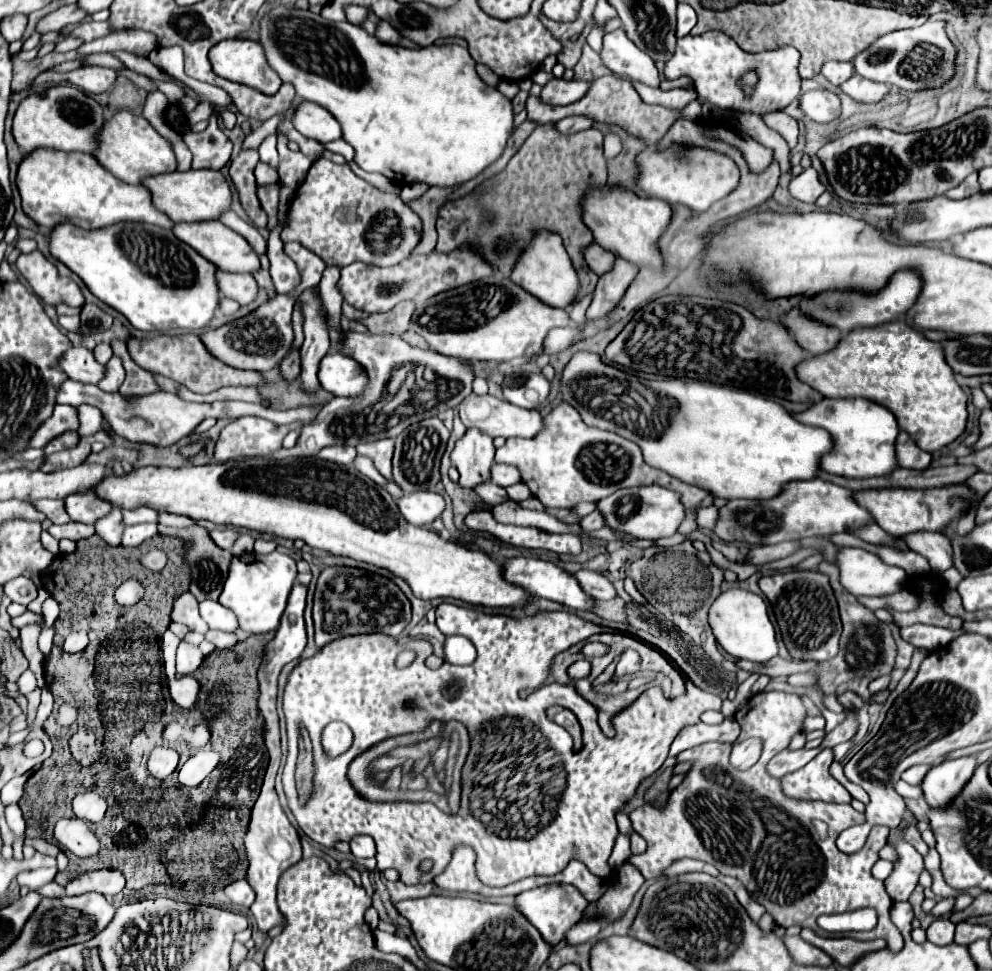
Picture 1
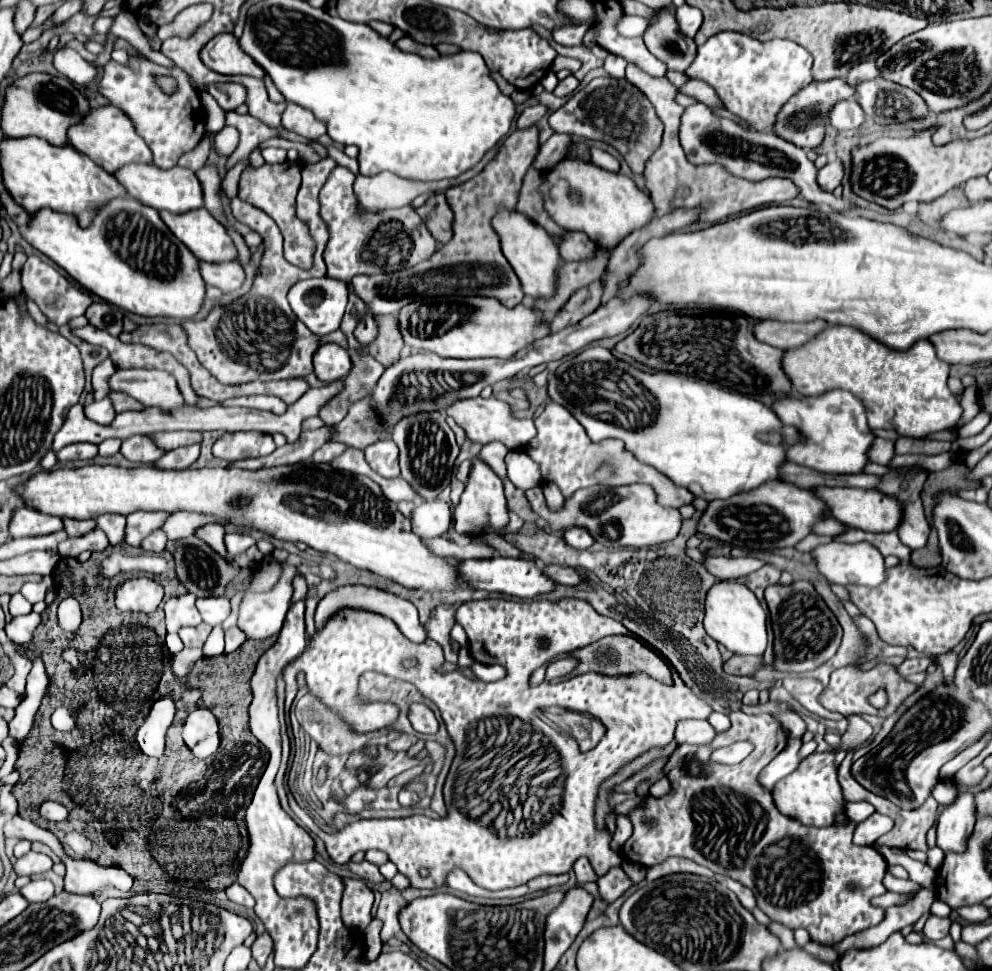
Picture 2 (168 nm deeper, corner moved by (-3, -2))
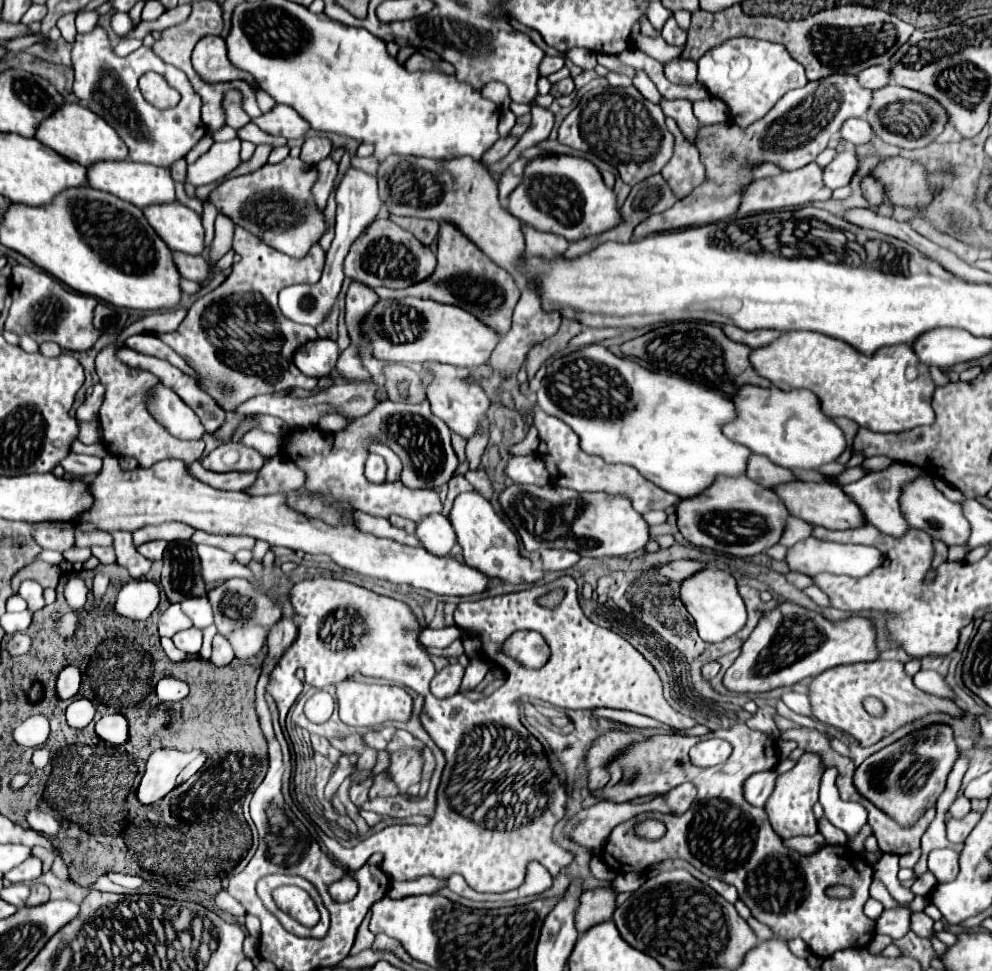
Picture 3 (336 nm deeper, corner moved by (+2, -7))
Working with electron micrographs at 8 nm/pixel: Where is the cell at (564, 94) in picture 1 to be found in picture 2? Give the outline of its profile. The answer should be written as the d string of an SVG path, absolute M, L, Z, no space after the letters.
M534 104L534 106L528 106L520 116L518 116L518 128L526 128L526 126L532 126L536 124L544 114L548 112L548 108L544 104Z

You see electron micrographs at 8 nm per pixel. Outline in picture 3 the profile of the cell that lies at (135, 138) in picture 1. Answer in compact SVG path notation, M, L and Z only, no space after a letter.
M65 103L61 109L57 109L57 113L53 113L53 117L47 117L47 121L41 121L35 137L43 145L55 149L59 155L63 155L83 167L95 163L99 159L103 159L103 161L127 159L127 147L119 139L119 135L99 115L95 115L91 109L83 107L81 103Z

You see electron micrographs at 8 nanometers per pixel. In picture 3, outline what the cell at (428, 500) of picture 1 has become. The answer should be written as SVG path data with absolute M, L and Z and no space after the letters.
M441 513L425 517L417 525L417 537L419 537L421 545L437 557L449 555L451 549L457 543L457 537L455 537L455 531L453 531L451 523Z

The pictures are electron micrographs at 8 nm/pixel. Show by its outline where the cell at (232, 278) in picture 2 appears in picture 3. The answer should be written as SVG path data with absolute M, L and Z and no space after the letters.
M173 251L173 261L175 261L181 277L191 279L191 281L203 281L209 273L209 263L203 257L193 257L187 253Z

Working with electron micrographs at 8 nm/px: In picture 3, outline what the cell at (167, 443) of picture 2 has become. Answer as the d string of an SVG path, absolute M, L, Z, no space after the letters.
M115 341L105 345L95 359L95 369L101 379L101 385L105 387L105 399L99 409L99 423L103 429L103 445L107 453L115 457L135 457L139 467L155 465L157 461L165 459L181 459L181 461L197 461L203 457L205 441L181 441L173 437L147 409L145 405L145 389L151 385L151 373L145 373L143 369L127 367L123 361L119 361L117 353L119 349L125 349L125 341Z

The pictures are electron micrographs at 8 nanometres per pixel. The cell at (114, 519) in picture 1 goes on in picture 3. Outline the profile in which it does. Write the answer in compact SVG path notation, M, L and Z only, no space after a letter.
M161 523L161 525L147 525L143 529L133 531L133 541L135 545L141 545L153 539L165 539L169 543L179 539L191 539L193 533L195 529L185 523Z

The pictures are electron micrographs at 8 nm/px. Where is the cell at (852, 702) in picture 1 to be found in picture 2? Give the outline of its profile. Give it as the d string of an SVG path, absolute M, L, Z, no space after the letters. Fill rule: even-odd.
M880 664L876 668L872 668L870 672L862 672L858 670L856 666L846 666L846 668L838 668L832 672L830 676L830 684L824 688L822 696L820 696L820 704L828 710L834 710L834 712L840 712L844 716L850 716L850 714L874 714L874 716L890 716L896 712L896 708L900 706L900 702L910 696L918 686L906 682L904 678L898 676L896 668L894 666L888 666L888 664ZM880 686L886 688L886 694L888 694L888 704L884 708L874 708L868 698L874 694L874 690L878 690Z

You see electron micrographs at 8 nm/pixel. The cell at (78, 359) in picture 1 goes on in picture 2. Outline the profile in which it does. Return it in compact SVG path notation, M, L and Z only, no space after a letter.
M116 370L108 384L110 390L124 392L144 406L172 410L184 404L176 380L162 370Z

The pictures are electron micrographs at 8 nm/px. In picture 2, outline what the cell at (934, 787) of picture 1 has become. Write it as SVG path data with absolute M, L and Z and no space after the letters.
M960 790L956 800L938 818L938 846L948 852L962 852L976 822L976 800L968 790Z

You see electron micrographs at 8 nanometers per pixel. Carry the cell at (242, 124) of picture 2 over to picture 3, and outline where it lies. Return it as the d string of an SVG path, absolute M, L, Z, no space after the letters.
M211 203L203 205L203 229L205 229L205 249L211 245L213 241L213 223L215 223L217 211Z

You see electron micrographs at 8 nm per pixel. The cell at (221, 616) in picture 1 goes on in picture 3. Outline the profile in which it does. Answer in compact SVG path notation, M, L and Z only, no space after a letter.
M187 597L187 601L181 601L179 605L195 627L207 627L213 623L213 613L207 597Z

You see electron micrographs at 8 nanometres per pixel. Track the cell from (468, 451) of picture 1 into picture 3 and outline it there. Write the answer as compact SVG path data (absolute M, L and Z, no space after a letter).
M461 493L451 509L451 525L457 533L457 543L463 549L465 563L473 569L479 569L491 579L503 583L533 583L543 577L543 571L535 571L531 561L521 557L519 543L515 533L505 525L505 521L493 511L491 503L479 493Z

